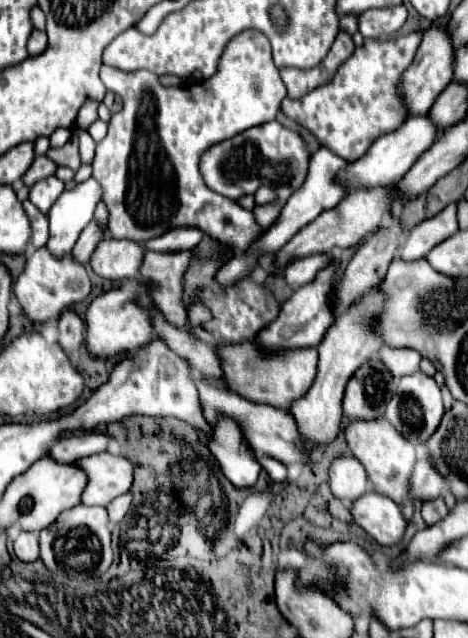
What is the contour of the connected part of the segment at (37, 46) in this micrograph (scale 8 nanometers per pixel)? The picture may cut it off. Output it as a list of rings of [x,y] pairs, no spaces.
[[[33,30],[33,36],[29,38],[29,56],[37,56],[47,48],[47,34],[41,30]]]

